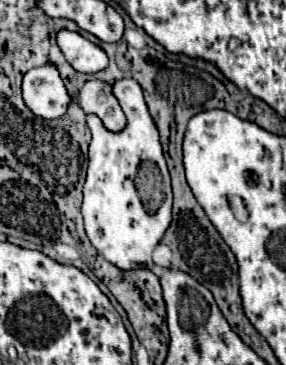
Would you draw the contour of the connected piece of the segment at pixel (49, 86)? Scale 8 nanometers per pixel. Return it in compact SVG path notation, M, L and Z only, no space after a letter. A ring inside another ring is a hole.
M53 61L25 73L23 99L25 105L43 119L55 119L67 111L71 95L67 93Z

